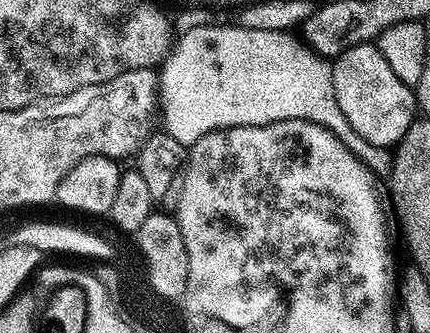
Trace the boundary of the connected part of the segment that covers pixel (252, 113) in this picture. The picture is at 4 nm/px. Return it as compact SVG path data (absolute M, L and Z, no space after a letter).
M203 23L200 27L189 28L180 39L178 36L174 40L172 51L163 60L158 72L161 121L167 125L166 134L184 145L190 145L205 137L205 133L226 127L269 125L273 121L290 119L313 121L332 131L372 176L380 175L383 181L390 180L392 152L386 147L365 141L365 137L361 137L357 129L345 121L345 113L341 113L341 105L337 105L337 93L333 93L331 63L324 56L315 54L302 42L294 43L289 36L281 35L280 30L262 31L242 25L234 26Z

